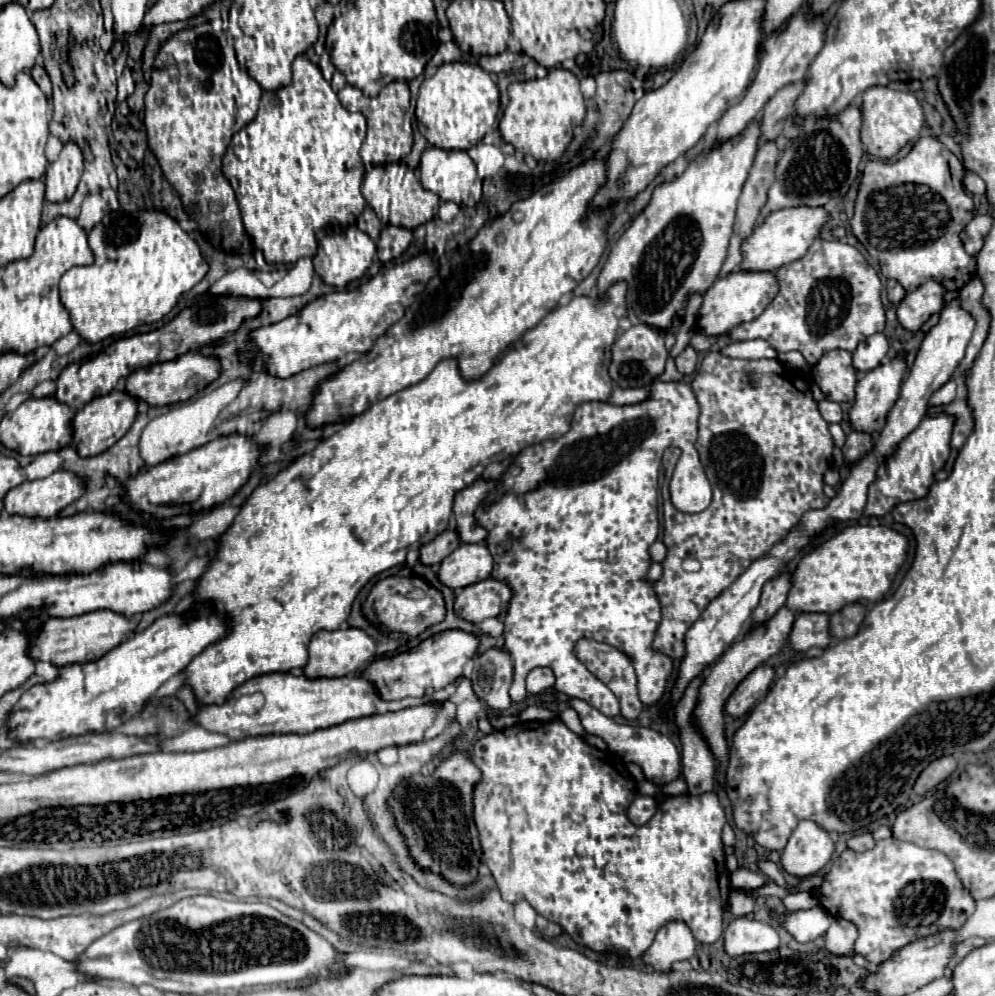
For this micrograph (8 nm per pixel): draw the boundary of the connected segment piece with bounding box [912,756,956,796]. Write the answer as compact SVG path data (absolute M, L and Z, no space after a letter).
M944 756L938 760L932 760L916 778L914 782L914 794L924 796L928 790L932 790L938 782L942 782L944 778L948 778L956 768L956 760L952 756Z

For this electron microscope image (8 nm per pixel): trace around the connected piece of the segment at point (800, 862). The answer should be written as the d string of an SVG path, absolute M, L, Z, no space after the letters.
M802 820L790 834L780 864L786 872L806 878L820 872L832 858L834 842L814 820Z

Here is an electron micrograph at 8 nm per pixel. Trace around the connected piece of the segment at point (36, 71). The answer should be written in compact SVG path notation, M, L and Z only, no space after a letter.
M34 66L30 74L32 74L34 82L40 86L40 90L46 94L46 98L50 100L50 98L52 98L52 84L50 84L50 78L48 78L46 70L44 70L42 66Z

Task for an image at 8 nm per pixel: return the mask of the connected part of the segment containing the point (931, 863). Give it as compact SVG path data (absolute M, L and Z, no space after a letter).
M894 836L878 840L876 846L866 852L854 852L846 848L834 860L830 872L824 874L824 882L820 884L816 898L820 906L824 906L832 916L856 922L858 926L856 954L864 956L872 964L886 962L894 952L898 952L902 946L918 938L926 938L942 930L958 930L966 922L966 918L974 912L974 898L962 886L950 858L946 858L938 850L920 848L912 842L902 842Z

